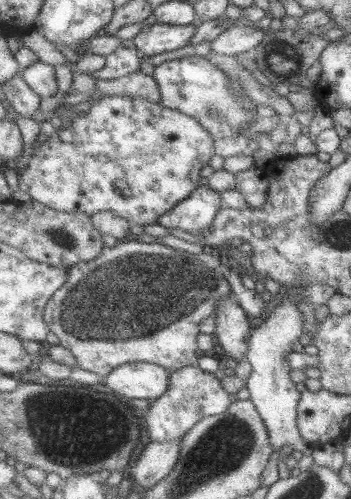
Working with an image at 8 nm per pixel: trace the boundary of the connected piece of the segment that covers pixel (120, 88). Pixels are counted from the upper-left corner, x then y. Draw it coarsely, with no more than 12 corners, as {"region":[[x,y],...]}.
{"region":[[141,68],[115,79],[97,79],[101,96],[163,99],[159,81]]}

